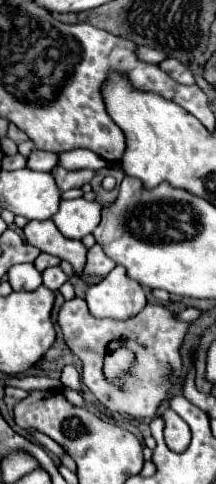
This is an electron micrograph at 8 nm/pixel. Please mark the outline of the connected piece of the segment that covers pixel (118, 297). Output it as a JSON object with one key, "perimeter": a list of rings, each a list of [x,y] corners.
{"perimeter":[[[116,265],[96,287],[86,293],[90,313],[100,319],[132,319],[146,305],[144,289],[128,279],[124,267]]]}

